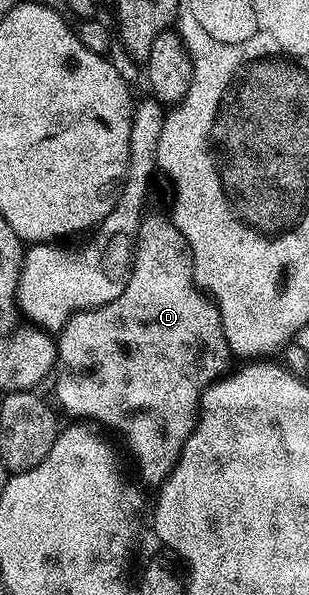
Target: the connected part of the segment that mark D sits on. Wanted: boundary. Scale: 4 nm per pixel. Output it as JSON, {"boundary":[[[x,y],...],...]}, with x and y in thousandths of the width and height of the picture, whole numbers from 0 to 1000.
{"boundary":[[[472,363],[460,370],[443,390],[443,420],[430,424],[430,454],[417,459],[417,474],[398,489],[398,496],[385,496],[385,503],[359,503],[359,509],[324,513],[314,519],[272,519],[262,526],[246,526],[191,556],[181,575],[178,635],[184,634],[188,674],[181,674],[181,679],[201,689],[210,686],[236,699],[227,703],[285,704],[291,709],[317,711],[350,723],[356,723],[353,719],[382,721],[405,731],[405,738],[456,785],[466,805],[485,808],[495,818],[518,817],[521,810],[560,790],[560,782],[586,763],[592,745],[605,745],[618,724],[638,714],[638,689],[650,679],[654,657],[680,642],[712,635],[744,618],[741,607],[748,608],[735,563],[722,563],[722,543],[709,536],[702,511],[641,486],[625,467],[625,437],[618,435],[618,422],[605,415],[605,402],[592,402],[586,390],[560,380],[557,370],[547,370],[537,363],[534,366]]]}

